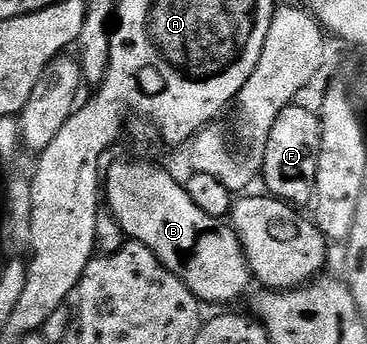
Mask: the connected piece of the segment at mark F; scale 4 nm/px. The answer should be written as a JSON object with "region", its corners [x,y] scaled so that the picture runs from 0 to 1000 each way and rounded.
{"region":[[[801,299],[760,323],[749,369],[728,404],[711,477],[711,515],[736,564],[801,602],[850,599],[864,558],[869,439],[875,436],[875,343],[823,299]]]}

